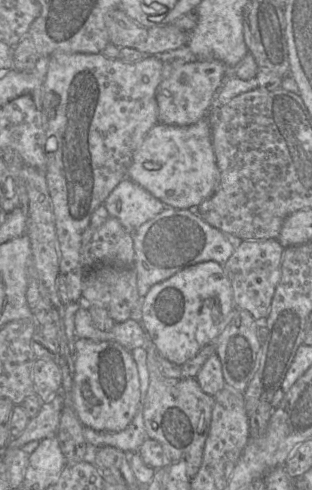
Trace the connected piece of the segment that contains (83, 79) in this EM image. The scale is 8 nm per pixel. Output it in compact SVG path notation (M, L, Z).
M55 51L49 57L47 73L43 80L42 104L50 110L51 96L56 94L59 103L55 117L43 123L47 138L55 137L57 149L48 152L45 177L52 202L56 234L59 242L59 272L68 287L70 302L82 298L86 270L81 265L80 248L82 234L90 225L93 212L102 205L118 183L127 176L133 154L148 131L158 123L156 88L167 73L167 66L155 56L144 56L135 63L108 59L102 53L65 53Z

